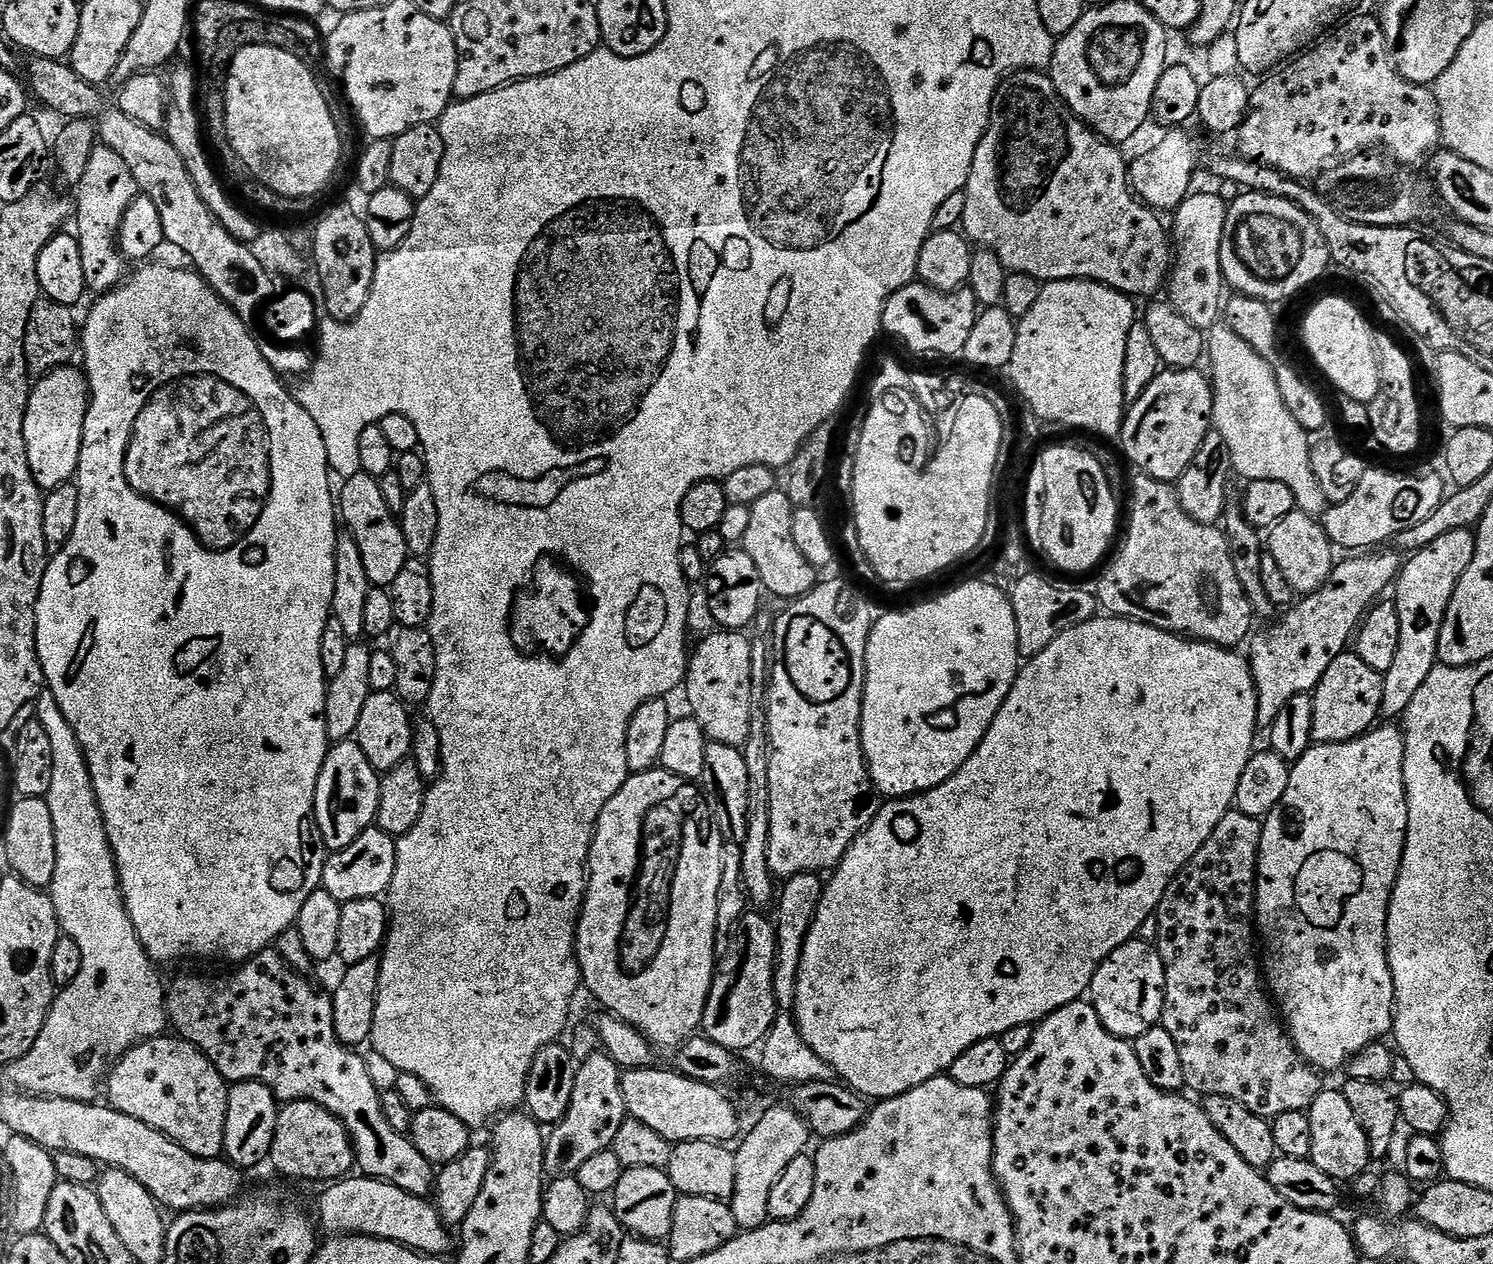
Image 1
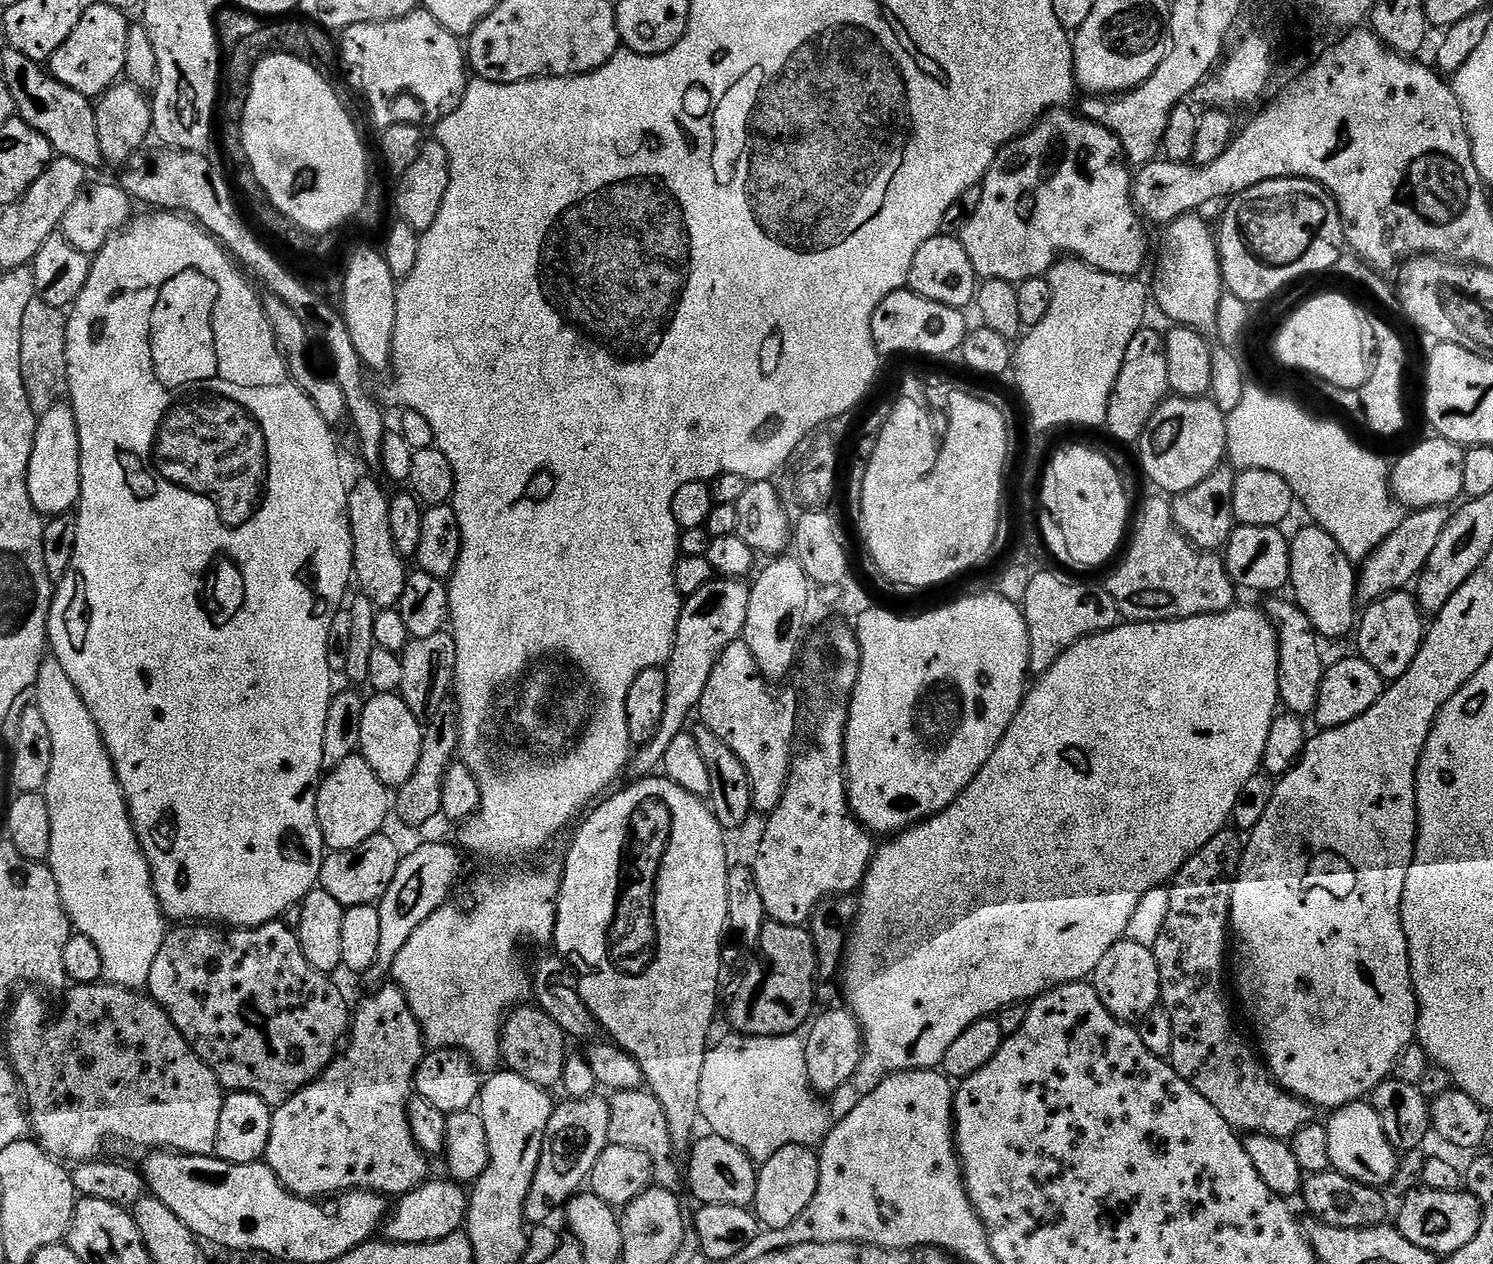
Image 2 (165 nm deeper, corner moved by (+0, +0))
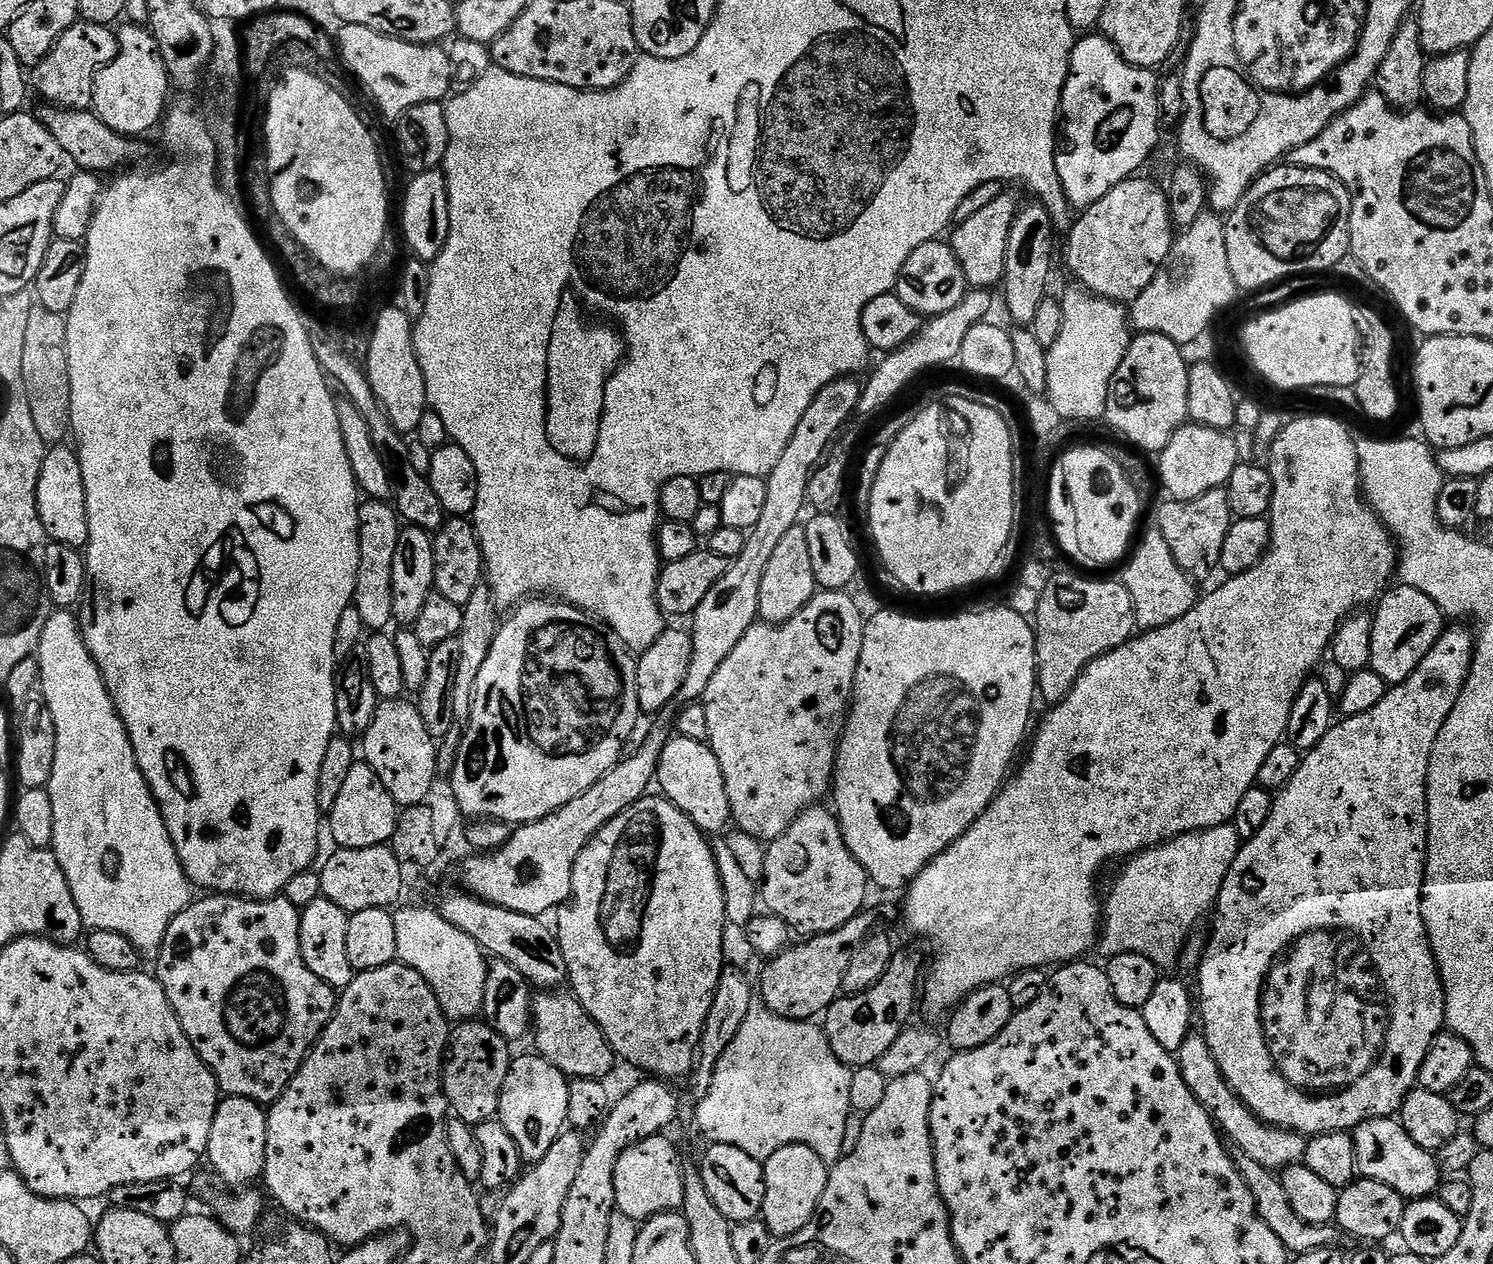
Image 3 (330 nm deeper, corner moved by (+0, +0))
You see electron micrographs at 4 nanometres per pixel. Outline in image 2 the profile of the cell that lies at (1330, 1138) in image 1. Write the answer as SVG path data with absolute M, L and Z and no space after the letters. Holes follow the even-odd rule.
M1357 1102L1335 1109L1326 1120L1330 1140L1331 1171L1340 1172L1346 1178L1369 1184L1372 1188L1387 1189L1396 1176L1398 1153L1386 1138L1382 1122L1371 1103Z

